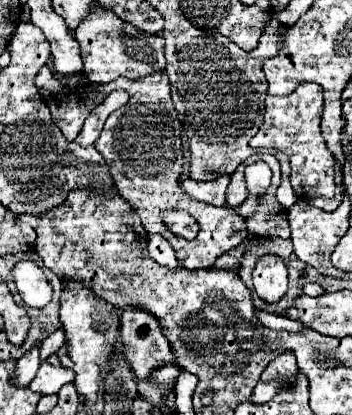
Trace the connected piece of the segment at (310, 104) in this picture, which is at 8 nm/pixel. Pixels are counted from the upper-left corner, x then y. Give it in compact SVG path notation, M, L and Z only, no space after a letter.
M319 84L297 86L297 90L287 96L267 96L265 120L251 140L253 146L277 148L289 156L291 186L299 196L299 200L313 200L317 196L325 198L335 196L335 182L333 182L335 158L331 156L331 152L327 152L327 146L319 130L321 112L323 112L323 90Z

